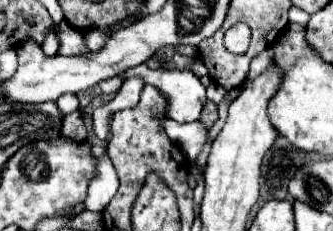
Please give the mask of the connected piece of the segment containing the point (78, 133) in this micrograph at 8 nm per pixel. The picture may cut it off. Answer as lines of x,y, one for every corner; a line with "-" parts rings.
73,111
73,113
63,117
63,129
65,131
61,131
61,133
67,133
67,137
73,141
85,141
87,139
87,129
85,129
85,123
83,123
79,111

